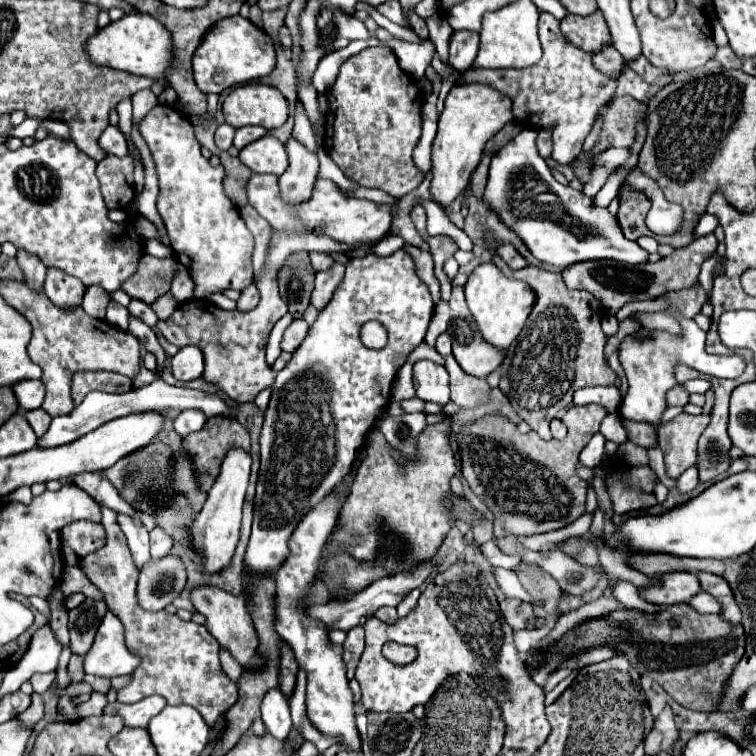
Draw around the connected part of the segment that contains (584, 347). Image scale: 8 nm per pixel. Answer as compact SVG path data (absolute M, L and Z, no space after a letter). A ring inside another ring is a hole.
M528 265L520 271L512 269L508 277L526 281L536 293L536 303L524 329L506 349L504 363L500 365L500 391L508 397L512 409L520 415L520 419L548 441L552 439L548 429L550 421L558 415L558 411L572 407L576 389L592 385L614 385L616 373L604 359L606 335L600 327L606 313L600 301L592 297L592 293L570 291L564 285L560 273ZM592 315L594 341L590 337Z

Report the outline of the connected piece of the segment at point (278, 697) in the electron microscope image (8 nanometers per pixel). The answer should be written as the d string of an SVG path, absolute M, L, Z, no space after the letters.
M278 687L268 691L262 699L262 721L266 725L266 731L278 741L286 741L292 733L290 705Z

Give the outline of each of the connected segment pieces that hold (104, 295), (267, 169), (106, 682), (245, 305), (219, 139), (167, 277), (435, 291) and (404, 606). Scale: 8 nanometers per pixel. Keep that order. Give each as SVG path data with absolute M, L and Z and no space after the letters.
M88 287L84 293L84 301L82 301L82 309L94 317L94 319L104 319L106 313L106 305L110 301L110 293L106 289L100 287Z
M266 135L266 137L246 145L240 151L240 161L246 167L250 167L254 173L270 173L270 175L278 175L278 177L288 167L286 149L272 135Z
M84 675L84 681L92 685L92 691L106 695L110 689L110 679L102 679L102 677L92 677L92 675Z
M248 285L248 287L242 291L240 299L238 299L238 309L240 309L240 311L250 311L250 309L254 309L254 307L258 305L258 299L260 299L260 295L258 295L256 285Z
M220 125L220 129L216 129L216 145L220 147L220 149L230 149L232 147L232 139L234 139L234 133L236 133L236 129L232 127L232 125Z
M142 255L136 273L122 283L122 291L132 299L142 299L152 305L158 297L170 291L170 281L176 271L176 257L156 259L152 255Z
M406 245L404 247L416 261L416 273L420 275L420 279L428 285L430 293L432 293L432 299L434 299L434 305L440 301L440 283L434 275L434 261L432 261L432 255L418 249L418 247L412 247L412 245Z
M416 588L406 595L402 603L396 608L399 618L405 617L416 607L420 594L421 591Z

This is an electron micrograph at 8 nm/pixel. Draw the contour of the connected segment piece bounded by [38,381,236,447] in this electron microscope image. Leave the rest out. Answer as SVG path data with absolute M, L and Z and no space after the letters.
M154 381L150 385L126 391L126 393L102 393L102 391L92 391L86 395L86 399L82 401L82 405L78 405L70 415L62 415L62 417L54 417L52 425L48 429L48 433L38 439L40 447L58 447L58 445L66 445L72 443L80 437L84 437L84 433L90 433L92 429L98 429L100 425L116 419L116 417L126 417L132 413L146 413L146 411L166 411L166 409L198 409L202 413L206 413L206 417L228 417L228 419L236 419L236 409L232 409L226 401L222 401L218 395L210 395L204 391L194 391L194 389L182 389L182 387L174 387L168 385L164 381Z

